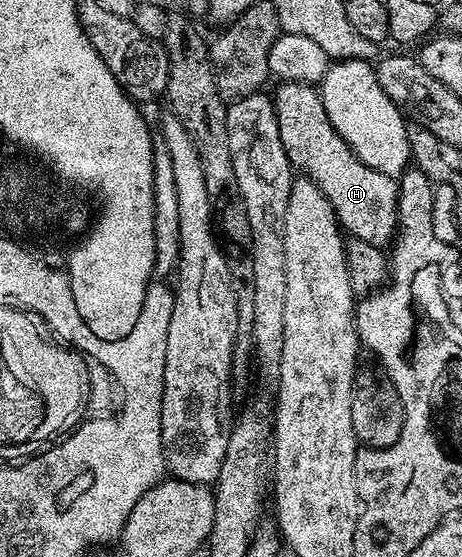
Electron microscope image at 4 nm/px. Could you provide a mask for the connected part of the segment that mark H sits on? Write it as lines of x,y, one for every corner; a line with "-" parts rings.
282,83
278,92
273,92
274,112
278,118
280,129
280,141
290,158
291,168
298,167
305,178
313,181
328,197
332,209
338,218
338,226
342,228
347,236
368,241
368,245
376,245
380,248
387,246
390,238
395,238
400,227
400,216
398,213
398,188
399,180
376,169
369,168
360,161
356,153
337,135
336,129
332,127
328,114
325,112
319,88
308,83

